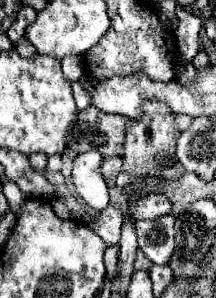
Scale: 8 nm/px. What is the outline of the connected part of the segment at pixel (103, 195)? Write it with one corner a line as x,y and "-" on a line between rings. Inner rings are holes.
86,151
74,157
72,167
72,183
76,185
80,199
96,211
102,211
108,205
108,187
100,175
100,165
102,155
96,151

